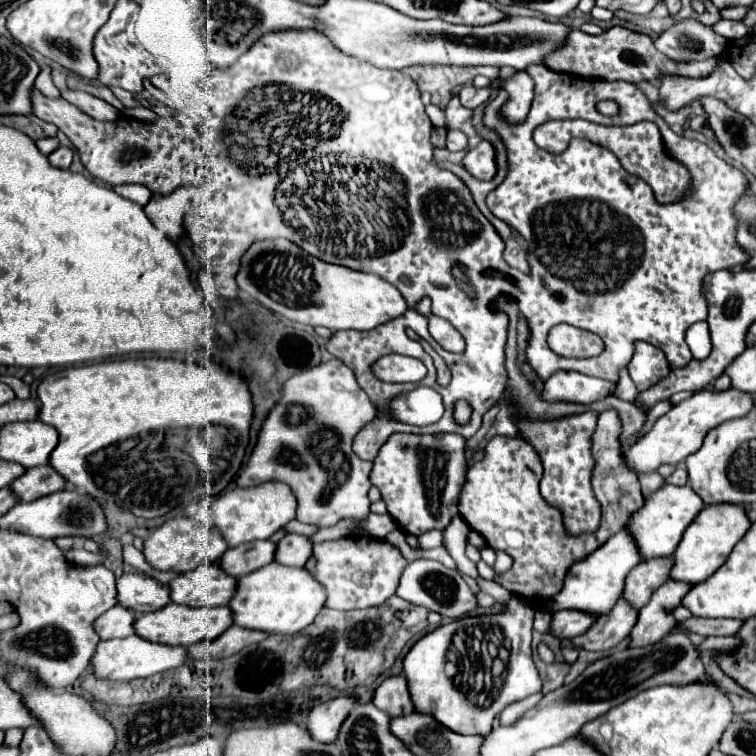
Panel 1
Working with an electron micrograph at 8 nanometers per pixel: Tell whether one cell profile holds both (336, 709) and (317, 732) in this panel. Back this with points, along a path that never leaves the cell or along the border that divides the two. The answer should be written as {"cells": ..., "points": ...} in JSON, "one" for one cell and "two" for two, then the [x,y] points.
{"cells":"one","points":[[330,719]]}

